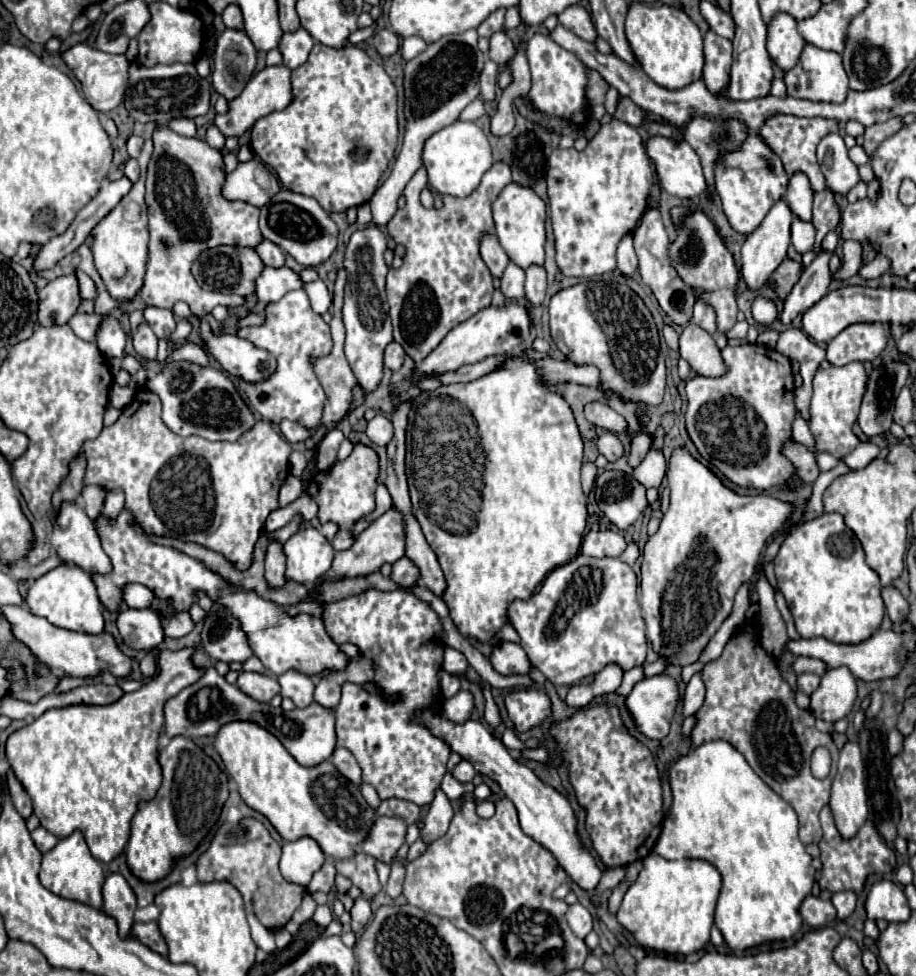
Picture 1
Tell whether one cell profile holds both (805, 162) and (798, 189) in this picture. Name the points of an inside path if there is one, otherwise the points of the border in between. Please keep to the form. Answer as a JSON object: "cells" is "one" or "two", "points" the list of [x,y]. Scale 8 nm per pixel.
{"cells":"two","points":[[790,178],[795,173],[804,173],[805,175],[807,175],[808,182],[810,183],[811,189],[814,191],[814,193]]}

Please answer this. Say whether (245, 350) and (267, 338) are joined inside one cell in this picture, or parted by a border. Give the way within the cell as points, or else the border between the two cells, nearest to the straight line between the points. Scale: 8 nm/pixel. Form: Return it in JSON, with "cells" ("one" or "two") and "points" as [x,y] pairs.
{"cells":"two","points":[[237,335],[243,339],[248,339],[257,347],[270,351],[277,358],[277,370],[267,381],[247,383],[240,380]]}

